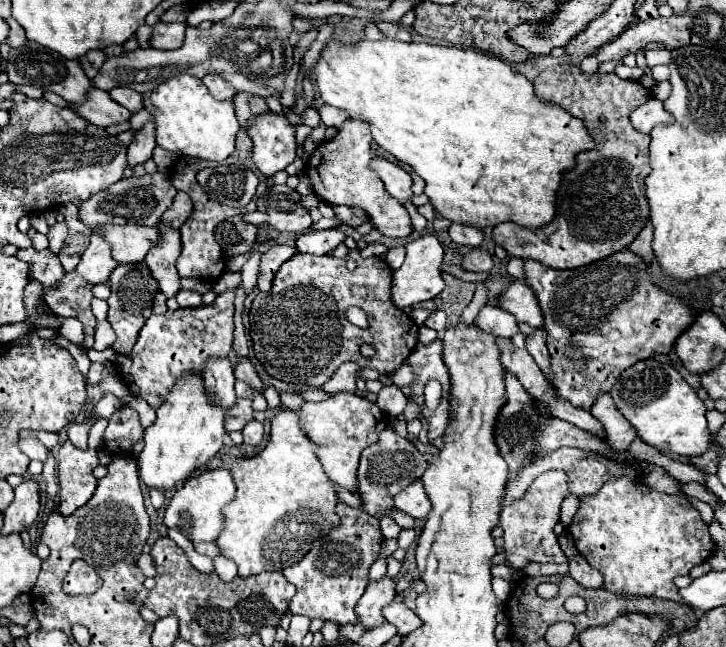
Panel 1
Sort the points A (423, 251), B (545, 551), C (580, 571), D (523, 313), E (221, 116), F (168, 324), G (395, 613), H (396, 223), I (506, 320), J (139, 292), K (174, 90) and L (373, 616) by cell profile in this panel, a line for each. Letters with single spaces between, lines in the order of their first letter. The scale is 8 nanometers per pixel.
A
B
C
D
E K
F
G
H
I
J
L

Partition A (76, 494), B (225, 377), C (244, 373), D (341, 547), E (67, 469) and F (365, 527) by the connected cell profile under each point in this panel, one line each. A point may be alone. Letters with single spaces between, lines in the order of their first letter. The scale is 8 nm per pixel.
A E
B
C
D F

